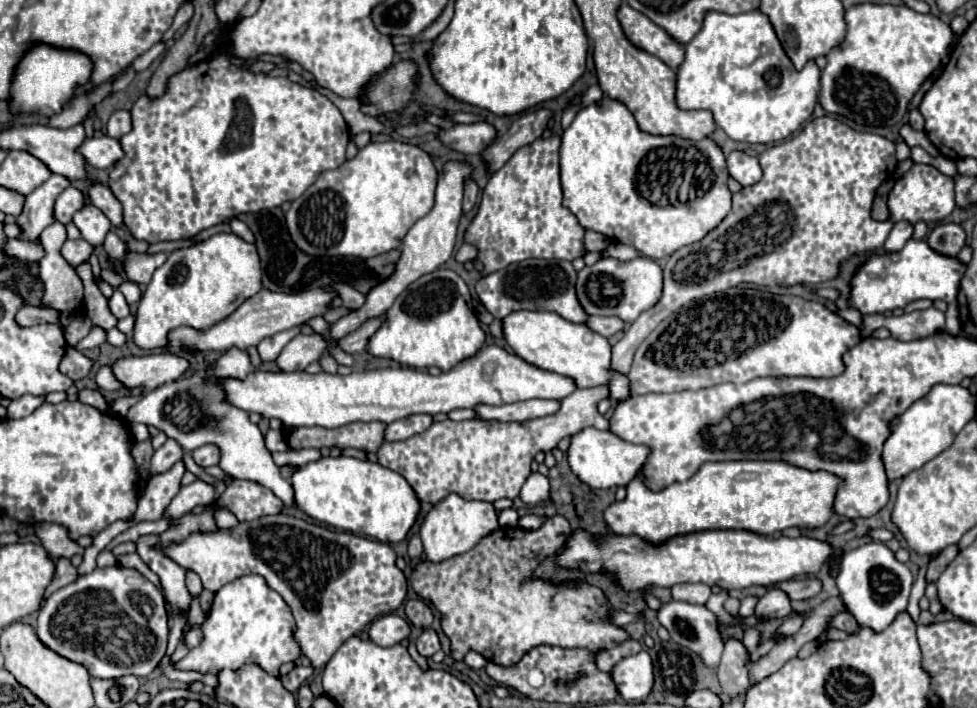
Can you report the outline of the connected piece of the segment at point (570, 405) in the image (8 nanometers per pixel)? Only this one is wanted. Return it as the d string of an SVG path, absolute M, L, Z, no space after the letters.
M607 385L591 387L591 389L577 389L569 397L561 401L559 413L543 419L533 419L525 423L501 423L501 421L485 421L485 419L471 419L471 421L435 421L427 431L413 435L411 439L397 441L397 443L383 443L377 459L383 467L397 471L403 475L409 485L415 489L417 497L423 503L439 503L443 501L449 493L457 493L463 499L481 499L481 501L497 501L503 497L515 499L531 475L531 461L539 451L551 451L563 437L571 437L573 433L585 429L585 427L595 427L595 429L609 429L607 419L597 411L597 405L601 399L609 397Z

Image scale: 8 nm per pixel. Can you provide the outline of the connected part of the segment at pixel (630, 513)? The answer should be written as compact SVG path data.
M717 461L717 463L703 463L691 479L683 483L673 483L659 493L647 489L639 481L639 477L635 477L627 487L625 501L615 501L613 505L609 505L603 511L603 517L611 533L639 535L655 545L675 535L687 535L705 529L747 529L767 537L787 527L799 527L799 529L823 527L835 513L833 501L839 485L841 485L841 477L835 477L833 473L799 469L785 461Z

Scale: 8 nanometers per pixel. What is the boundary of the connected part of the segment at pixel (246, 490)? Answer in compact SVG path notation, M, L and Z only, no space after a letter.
M235 479L225 493L215 501L217 507L229 509L239 521L253 521L265 515L277 515L283 509L283 501L275 493L255 481Z

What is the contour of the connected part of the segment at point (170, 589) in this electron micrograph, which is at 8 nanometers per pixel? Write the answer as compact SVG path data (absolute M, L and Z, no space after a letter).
M141 535L135 541L137 555L149 565L149 569L153 573L159 575L165 597L169 599L169 603L173 607L173 615L179 611L187 613L191 595L185 587L185 569L181 565L177 565L175 561L171 561L165 553L159 553L159 549L155 549L155 541L159 541L157 535Z

